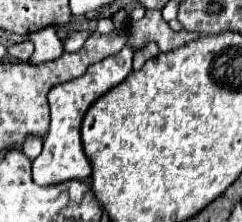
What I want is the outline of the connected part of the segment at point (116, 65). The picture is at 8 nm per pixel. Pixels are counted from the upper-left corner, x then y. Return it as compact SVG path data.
M124 47L120 53L90 65L80 79L54 85L48 91L50 129L44 137L42 153L32 161L32 177L38 185L52 185L52 183L70 181L70 179L84 181L90 177L90 163L86 159L86 153L82 149L82 139L80 139L80 125L82 125L84 113L98 97L102 97L106 91L110 91L112 87L116 87L128 77L128 73L132 71L132 57L134 57L134 51Z

